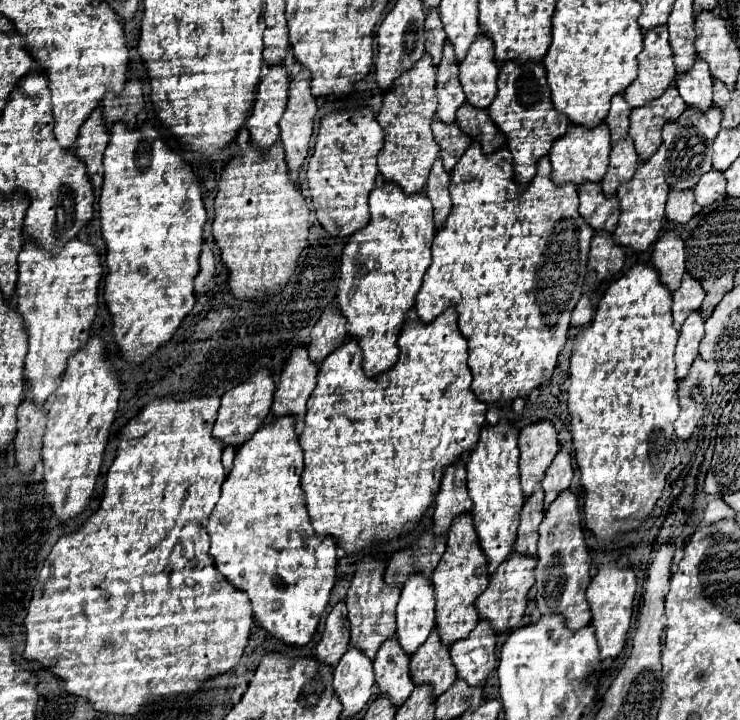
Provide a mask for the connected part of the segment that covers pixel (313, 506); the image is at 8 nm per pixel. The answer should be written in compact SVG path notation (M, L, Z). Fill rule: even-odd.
M449 308L447 312L443 312L431 324L423 324L421 320L407 320L403 330L401 330L401 336L399 336L399 350L401 350L399 362L393 366L393 370L387 370L385 374L375 376L375 378L367 378L363 374L363 368L361 368L361 358L363 358L361 348L355 344L355 338L351 338L349 342L339 346L333 354L329 354L321 362L319 376L317 376L317 388L313 390L313 394L307 402L305 430L303 430L303 436L299 438L301 448L305 452L305 470L303 470L303 476L301 476L301 488L305 492L305 504L307 504L309 518L311 518L311 524L313 524L315 532L319 536L329 536L335 542L341 542L347 554L357 554L363 548L371 546L371 544L391 542L391 540L415 530L419 526L423 514L429 510L429 506L433 502L433 496L439 492L443 470L447 466L459 462L459 458L465 452L471 452L475 448L475 444L479 440L479 432L485 424L487 406L483 402L479 402L477 396L471 392L471 380L473 378L471 378L471 370L467 366L467 340L457 328L455 308Z

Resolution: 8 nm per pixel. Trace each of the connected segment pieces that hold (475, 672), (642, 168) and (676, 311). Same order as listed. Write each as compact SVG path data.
M479 620L477 628L471 632L469 638L459 640L449 648L457 678L465 680L469 686L483 688L489 672L497 666L495 644L497 638L489 622Z
M661 146L647 162L639 162L633 180L621 184L617 190L621 216L613 232L613 240L623 248L645 252L659 238L663 216L665 216L665 202L669 194L669 186L665 182L665 152L667 152L665 146Z
M689 274L683 276L681 288L673 294L673 326L675 330L681 330L685 318L701 308L701 302L705 298L705 292L697 280L693 280Z

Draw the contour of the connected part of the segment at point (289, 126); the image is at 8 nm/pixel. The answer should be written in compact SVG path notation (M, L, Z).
M301 70L301 74L289 84L287 110L279 120L279 140L285 148L285 162L289 166L289 174L295 186L299 186L299 172L309 154L309 140L313 134L315 114L317 104L309 88L309 72Z

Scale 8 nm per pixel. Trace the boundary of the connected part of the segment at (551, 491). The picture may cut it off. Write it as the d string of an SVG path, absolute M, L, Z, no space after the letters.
M561 448L541 482L545 492L545 510L547 510L547 504L551 504L563 490L571 488L571 478L573 478L571 456L565 448Z

